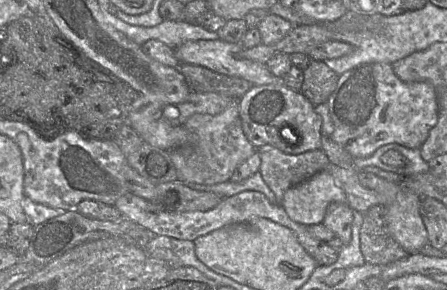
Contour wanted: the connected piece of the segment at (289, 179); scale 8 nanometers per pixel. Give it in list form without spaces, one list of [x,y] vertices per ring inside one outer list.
[[[264,145],[257,150],[261,159],[259,172],[274,193],[276,204],[280,205],[288,189],[325,170],[331,164],[322,149],[298,155],[284,153],[271,145]]]

